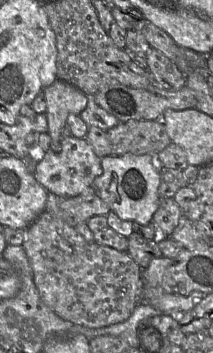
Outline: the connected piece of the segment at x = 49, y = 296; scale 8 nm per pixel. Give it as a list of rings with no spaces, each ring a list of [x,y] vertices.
[[[44,210],[37,219],[26,229],[24,241],[22,244],[23,249],[27,255],[30,262],[33,280],[37,291],[39,293],[41,301],[57,316],[60,318],[70,321],[74,324],[82,325],[89,328],[100,328],[105,326],[110,326],[127,320],[132,314],[134,308],[141,302],[142,294],[142,269],[141,267],[132,259],[132,257],[127,252],[121,252],[114,248],[103,246],[95,241],[86,241],[76,230],[75,227],[70,226],[60,218],[52,215],[48,211]]]

